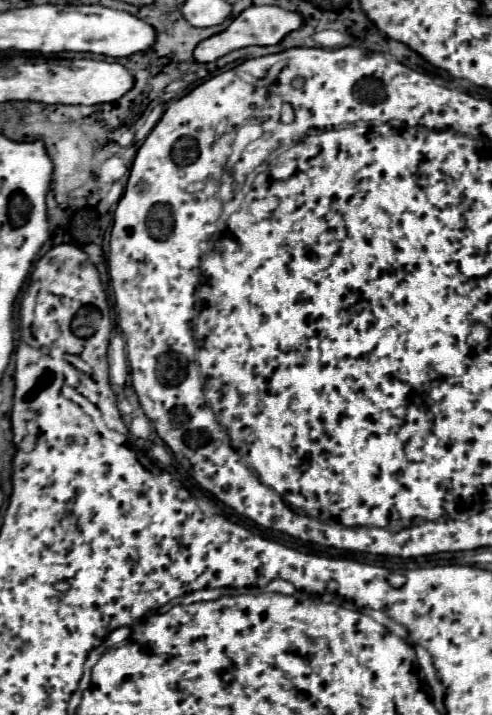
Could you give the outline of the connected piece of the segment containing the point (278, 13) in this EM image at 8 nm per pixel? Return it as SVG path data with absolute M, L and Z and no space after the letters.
M249 7L243 9L225 31L221 31L219 35L211 35L207 39L203 39L203 43L199 43L199 47L195 47L195 63L213 63L219 57L241 49L241 47L249 47L249 45L277 45L287 33L299 29L303 25L303 17L299 13L293 11L285 11L281 7Z

